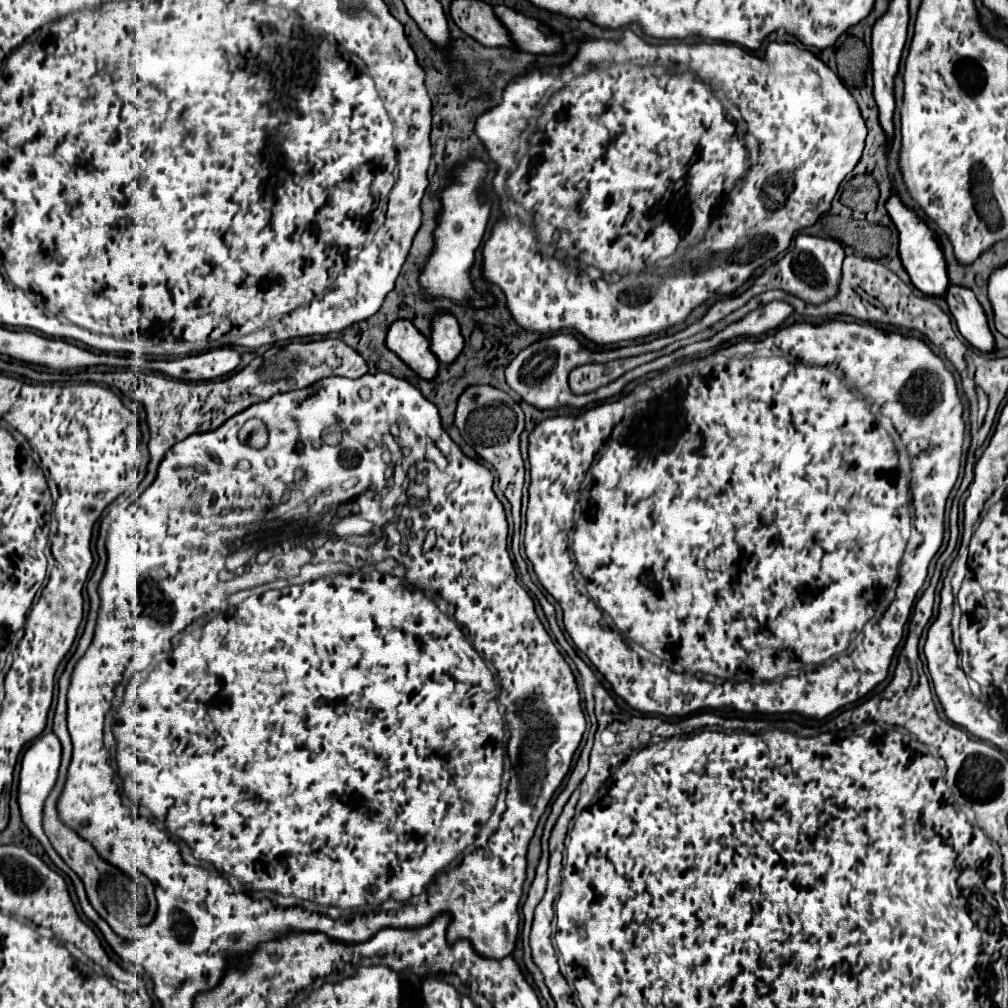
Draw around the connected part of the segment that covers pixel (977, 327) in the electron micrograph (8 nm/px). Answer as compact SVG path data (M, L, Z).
M950 286L946 292L946 302L950 306L952 316L956 318L960 334L980 352L994 350L994 336L988 326L988 318L980 302L976 300L970 288Z

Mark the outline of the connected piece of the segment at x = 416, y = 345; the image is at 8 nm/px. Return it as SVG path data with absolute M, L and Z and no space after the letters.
M396 320L388 328L386 346L398 354L418 376L434 378L438 370L438 358L430 350L428 338L410 322Z

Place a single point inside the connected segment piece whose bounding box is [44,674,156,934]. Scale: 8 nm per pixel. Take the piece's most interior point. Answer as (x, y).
(118, 898)

